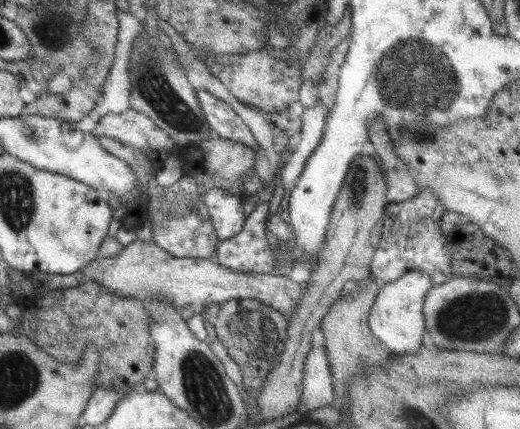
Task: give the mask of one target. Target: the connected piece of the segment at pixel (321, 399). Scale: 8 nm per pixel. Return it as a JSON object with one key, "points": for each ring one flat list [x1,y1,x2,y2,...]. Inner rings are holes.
{"points":[[325,346,311,347,304,362,303,381,301,381,301,401,308,412,317,407,331,405,333,385,331,373,326,363]]}

